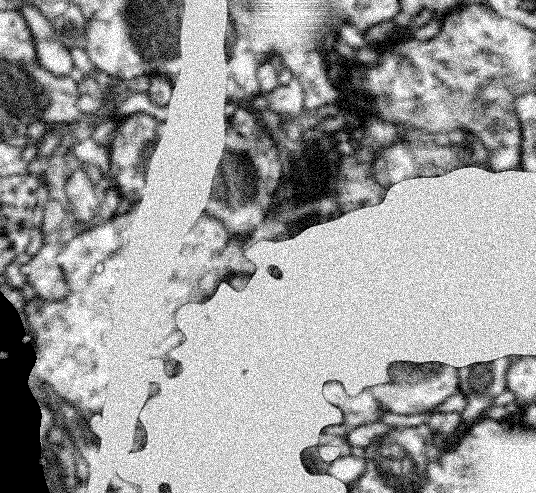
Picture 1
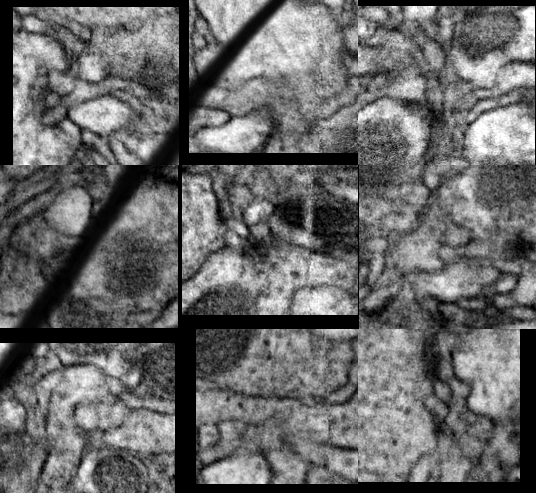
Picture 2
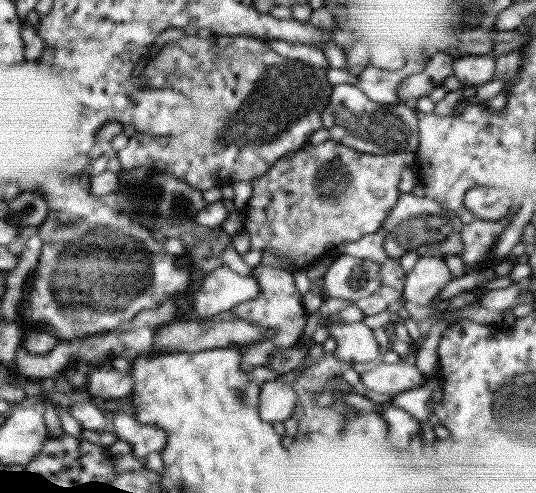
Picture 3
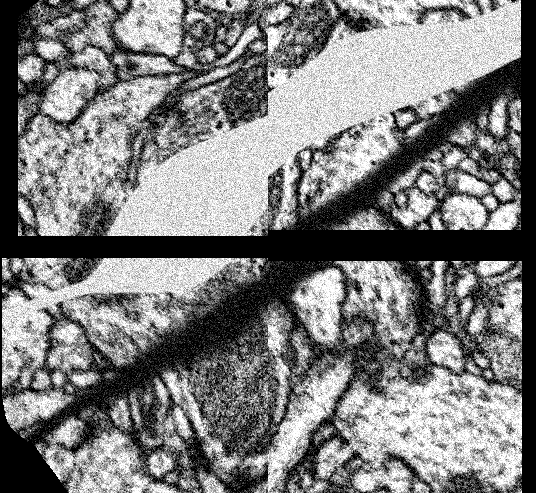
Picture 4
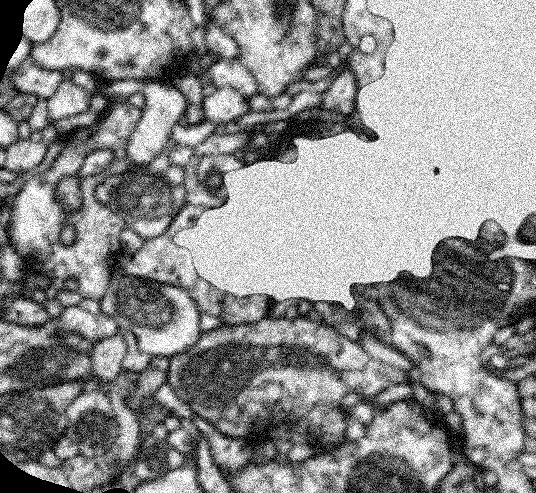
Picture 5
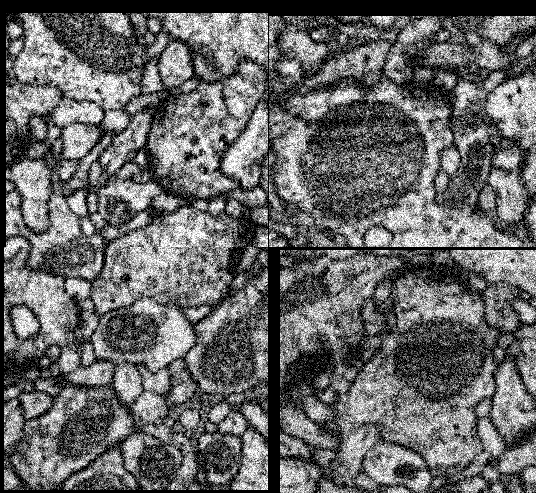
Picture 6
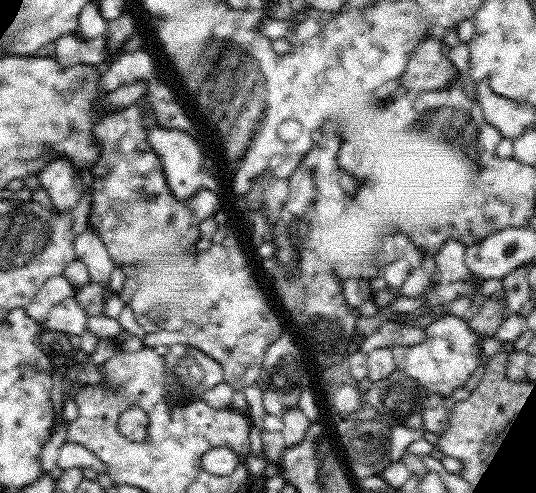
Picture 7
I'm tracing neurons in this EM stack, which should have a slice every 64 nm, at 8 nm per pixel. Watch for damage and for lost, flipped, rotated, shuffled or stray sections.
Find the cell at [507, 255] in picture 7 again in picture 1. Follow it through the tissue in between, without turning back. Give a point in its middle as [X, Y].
[533, 111]

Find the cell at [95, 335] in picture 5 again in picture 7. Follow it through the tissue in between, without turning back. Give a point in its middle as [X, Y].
[297, 424]

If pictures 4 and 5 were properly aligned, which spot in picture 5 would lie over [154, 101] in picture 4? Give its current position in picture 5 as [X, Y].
[250, 469]

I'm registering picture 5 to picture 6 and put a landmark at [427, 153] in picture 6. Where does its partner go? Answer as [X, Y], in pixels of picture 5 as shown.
[507, 308]

